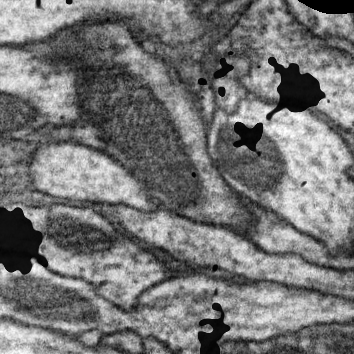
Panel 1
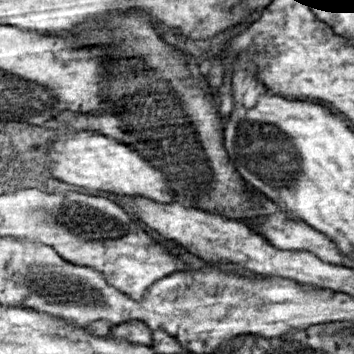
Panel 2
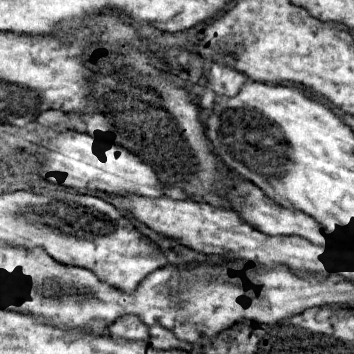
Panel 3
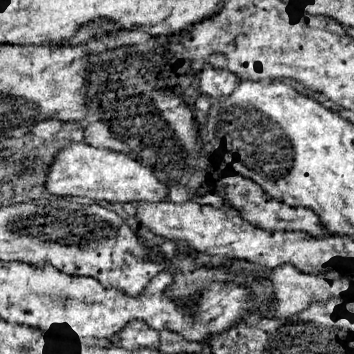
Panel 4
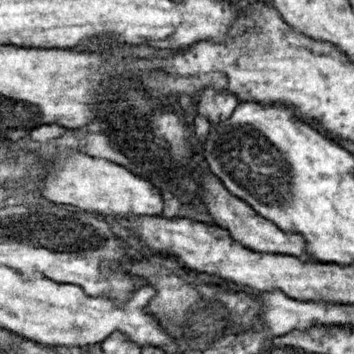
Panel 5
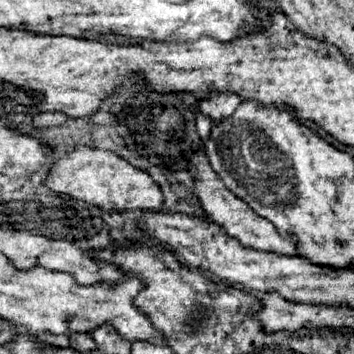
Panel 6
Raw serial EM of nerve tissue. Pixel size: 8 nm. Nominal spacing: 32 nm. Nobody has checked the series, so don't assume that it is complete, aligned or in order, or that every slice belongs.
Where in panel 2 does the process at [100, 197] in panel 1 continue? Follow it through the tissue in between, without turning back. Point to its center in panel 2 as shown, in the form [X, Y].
[90, 161]

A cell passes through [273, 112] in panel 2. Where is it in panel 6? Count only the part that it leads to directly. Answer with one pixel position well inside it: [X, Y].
[310, 189]

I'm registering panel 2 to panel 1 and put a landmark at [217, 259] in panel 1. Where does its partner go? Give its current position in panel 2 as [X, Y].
[230, 253]

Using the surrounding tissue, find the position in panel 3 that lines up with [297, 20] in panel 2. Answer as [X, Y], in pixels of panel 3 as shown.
[272, 5]

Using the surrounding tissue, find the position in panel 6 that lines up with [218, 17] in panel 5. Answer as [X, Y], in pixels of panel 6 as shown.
[224, 14]

